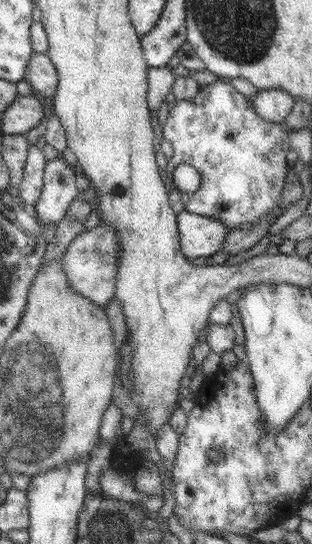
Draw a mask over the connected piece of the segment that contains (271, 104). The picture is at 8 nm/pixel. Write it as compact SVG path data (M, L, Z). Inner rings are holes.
M280 89L259 90L251 101L255 112L263 120L279 123L284 122L294 102L287 92Z

